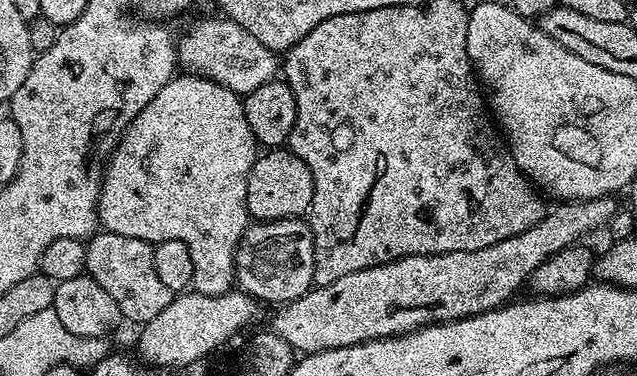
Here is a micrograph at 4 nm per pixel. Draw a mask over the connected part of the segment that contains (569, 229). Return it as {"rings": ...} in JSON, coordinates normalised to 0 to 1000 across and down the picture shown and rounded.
{"rings":[[[948,516],[939,527],[914,527],[911,532],[881,532],[873,540],[874,551],[857,556],[856,569],[846,585],[846,596],[840,596],[834,606],[827,606],[827,617],[815,617],[808,628],[802,628],[796,638],[783,638],[783,649],[771,649],[771,660],[752,660],[746,670],[702,670],[700,676],[659,676],[658,681],[639,681],[637,686],[619,686],[615,697],[608,702],[595,702],[582,713],[570,713],[564,723],[551,723],[545,734],[532,734],[532,745],[526,745],[512,761],[493,758],[491,771],[480,769],[473,790],[462,803],[449,803],[440,816],[441,824],[429,846],[427,886],[436,888],[444,904],[451,904],[451,915],[462,936],[471,936],[474,944],[499,941],[501,936],[513,936],[526,926],[545,926],[557,915],[570,915],[579,907],[581,899],[625,899],[628,888],[642,888],[648,878],[656,878],[666,867],[680,867],[686,856],[713,856],[722,846],[738,846],[741,835],[757,835],[766,824],[776,824],[779,814],[791,814],[794,803],[807,790],[805,782],[812,769],[823,763],[830,747],[830,737],[840,723],[840,713],[846,713],[852,702],[852,691],[859,691],[871,670],[878,670],[887,654],[904,654],[923,622],[931,622],[937,609],[954,604],[959,574],[972,556],[972,537],[967,524]]]}

